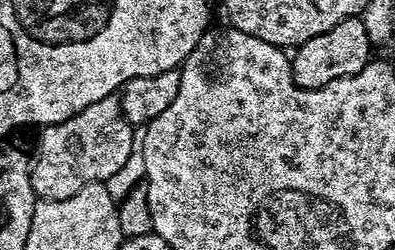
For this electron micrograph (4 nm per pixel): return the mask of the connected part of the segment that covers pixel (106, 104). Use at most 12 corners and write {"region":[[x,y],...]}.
{"region":[[114,95],[45,126],[35,194],[105,183],[136,148]]}

